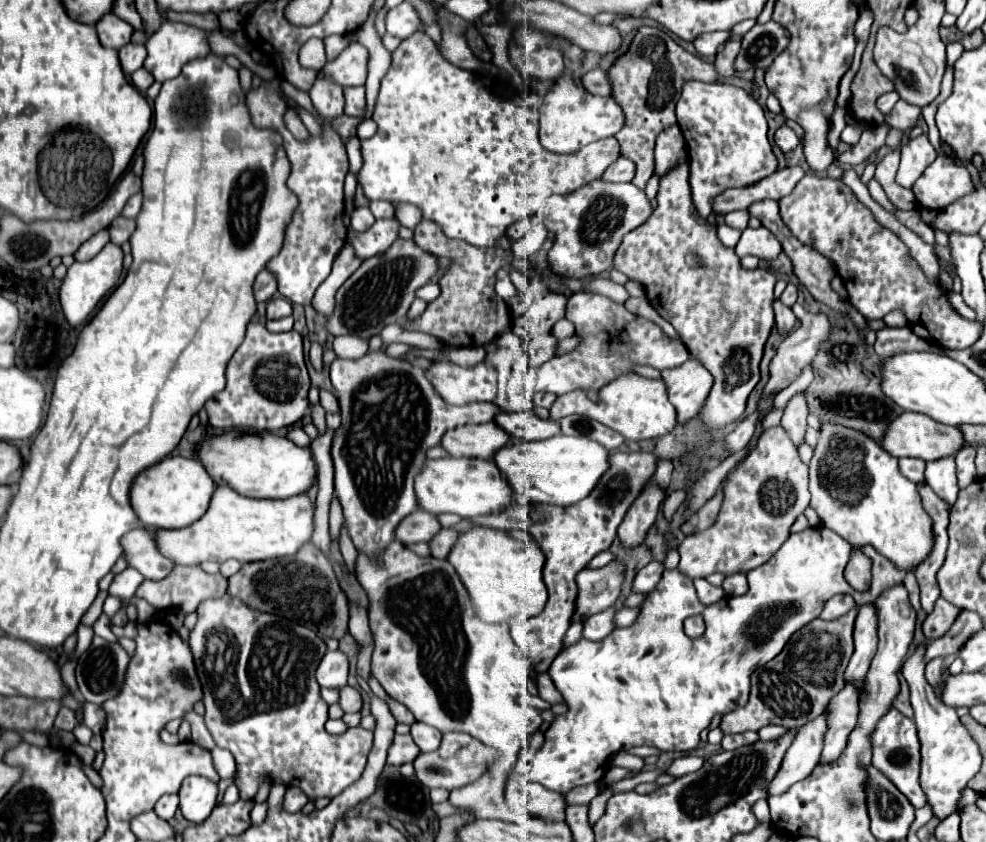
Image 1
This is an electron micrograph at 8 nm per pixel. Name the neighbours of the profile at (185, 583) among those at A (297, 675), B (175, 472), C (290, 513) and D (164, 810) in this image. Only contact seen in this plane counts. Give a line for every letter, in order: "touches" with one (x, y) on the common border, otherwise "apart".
A: touches (208, 598)
B: apart
C: touches (188, 565)
D: apart

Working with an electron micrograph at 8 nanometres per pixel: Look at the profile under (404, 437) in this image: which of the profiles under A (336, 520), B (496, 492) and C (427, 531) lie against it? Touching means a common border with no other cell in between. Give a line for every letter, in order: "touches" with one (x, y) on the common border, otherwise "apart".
A: touches (341, 507)
B: touches (414, 485)
C: touches (400, 521)

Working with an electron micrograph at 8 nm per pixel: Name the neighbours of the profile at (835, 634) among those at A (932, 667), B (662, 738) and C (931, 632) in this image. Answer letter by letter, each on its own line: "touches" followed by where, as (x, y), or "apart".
A: apart
B: touches (767, 662)
C: apart

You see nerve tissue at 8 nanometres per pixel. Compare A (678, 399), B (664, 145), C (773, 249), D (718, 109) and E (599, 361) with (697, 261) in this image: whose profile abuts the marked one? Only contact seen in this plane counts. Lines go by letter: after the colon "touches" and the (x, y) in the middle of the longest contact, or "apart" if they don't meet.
A: touches (711, 386)
B: touches (672, 165)
C: touches (736, 253)
D: touches (691, 193)
E: touches (685, 345)

